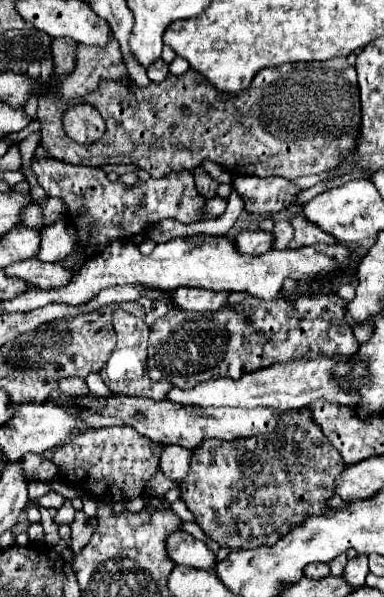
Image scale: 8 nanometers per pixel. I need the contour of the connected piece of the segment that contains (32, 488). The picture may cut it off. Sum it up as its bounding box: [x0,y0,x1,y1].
[28,481,51,500]

